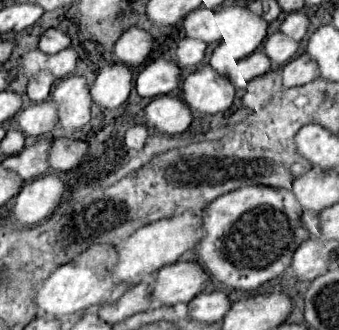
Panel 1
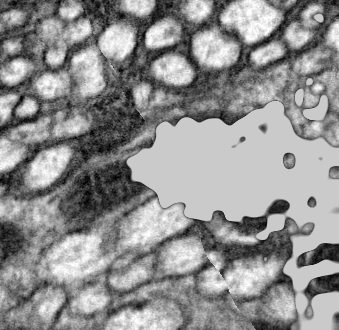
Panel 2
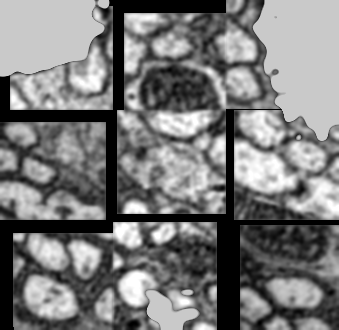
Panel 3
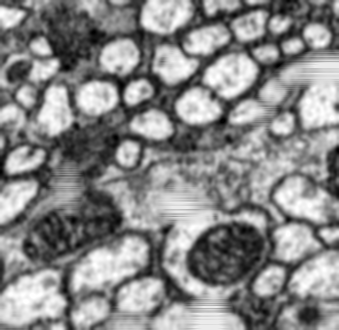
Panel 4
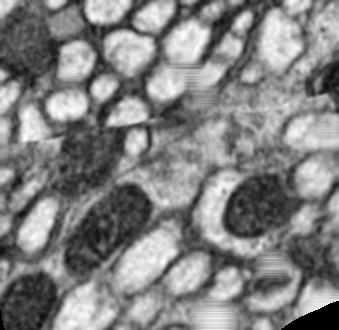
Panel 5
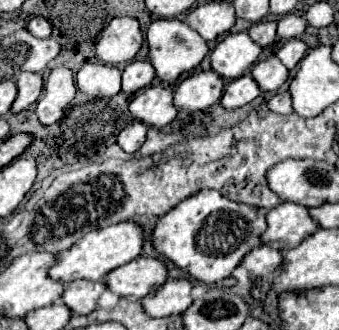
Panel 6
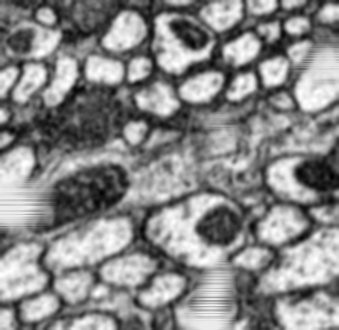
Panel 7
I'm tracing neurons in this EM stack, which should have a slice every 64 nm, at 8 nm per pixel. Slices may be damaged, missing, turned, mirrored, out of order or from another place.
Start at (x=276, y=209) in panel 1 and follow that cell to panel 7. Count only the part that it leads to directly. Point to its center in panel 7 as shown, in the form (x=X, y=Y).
(x=202, y=233)

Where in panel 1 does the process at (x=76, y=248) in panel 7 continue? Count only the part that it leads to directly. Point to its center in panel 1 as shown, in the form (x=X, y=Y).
(x=166, y=242)

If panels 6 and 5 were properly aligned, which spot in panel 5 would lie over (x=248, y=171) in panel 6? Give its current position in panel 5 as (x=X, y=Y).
(x=256, y=144)

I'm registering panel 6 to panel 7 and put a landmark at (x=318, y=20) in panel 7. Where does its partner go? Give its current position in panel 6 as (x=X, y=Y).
(x=308, y=24)

